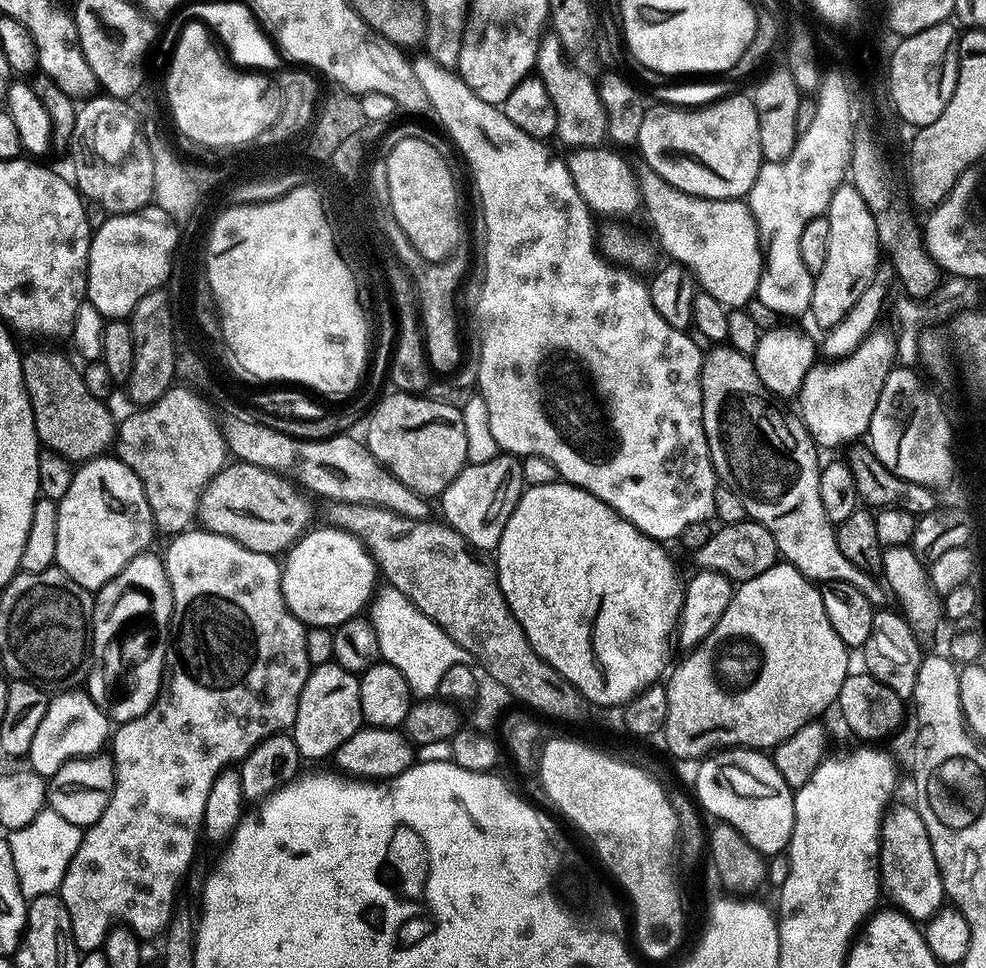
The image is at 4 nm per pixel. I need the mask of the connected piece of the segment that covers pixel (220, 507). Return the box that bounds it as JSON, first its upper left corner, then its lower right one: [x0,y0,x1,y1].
[198,463,308,556]

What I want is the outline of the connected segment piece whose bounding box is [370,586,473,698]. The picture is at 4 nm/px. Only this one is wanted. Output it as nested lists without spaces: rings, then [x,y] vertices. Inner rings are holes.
[[[391,586],[382,588],[370,601],[370,619],[378,634],[383,663],[392,664],[402,674],[402,678],[406,678],[413,697],[435,697],[438,693],[438,682],[442,682],[446,670],[450,670],[450,666],[455,664],[472,664],[472,656],[462,650],[458,642],[451,640],[444,633],[444,629],[426,618],[426,614],[422,614],[422,610],[418,610],[418,606],[414,606],[410,598],[402,594],[402,590]]]

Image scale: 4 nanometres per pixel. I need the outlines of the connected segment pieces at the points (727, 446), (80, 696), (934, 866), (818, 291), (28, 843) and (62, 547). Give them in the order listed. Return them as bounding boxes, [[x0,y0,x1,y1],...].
[[700,346,886,606],[26,690,110,778],[880,803,946,922],[810,182,882,330],[6,812,82,898],[55,454,153,590]]

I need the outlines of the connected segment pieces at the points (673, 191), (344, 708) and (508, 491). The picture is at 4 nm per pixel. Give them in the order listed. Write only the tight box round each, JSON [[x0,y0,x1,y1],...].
[[638,170,764,308],[290,664,365,760],[438,454,525,550]]

